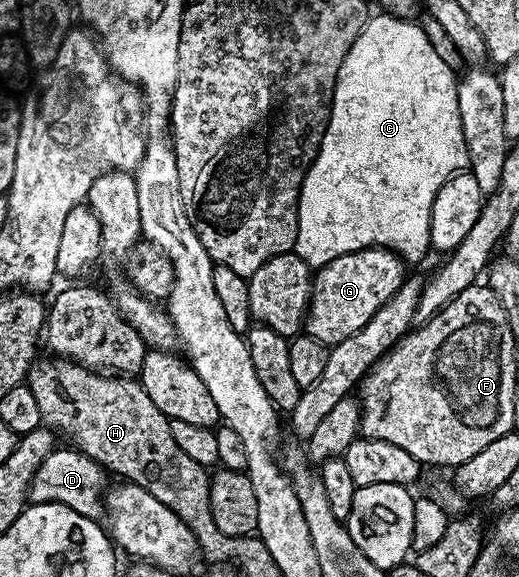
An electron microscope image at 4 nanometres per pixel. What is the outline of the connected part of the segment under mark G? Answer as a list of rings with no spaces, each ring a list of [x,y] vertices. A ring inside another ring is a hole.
[[[375,247],[340,255],[321,266],[312,277],[305,332],[328,346],[348,339],[348,335],[356,335],[356,331],[360,331],[360,327],[364,327],[364,323],[368,323],[368,319],[372,319],[372,315],[398,293],[408,273],[402,264],[404,261],[399,254]]]

